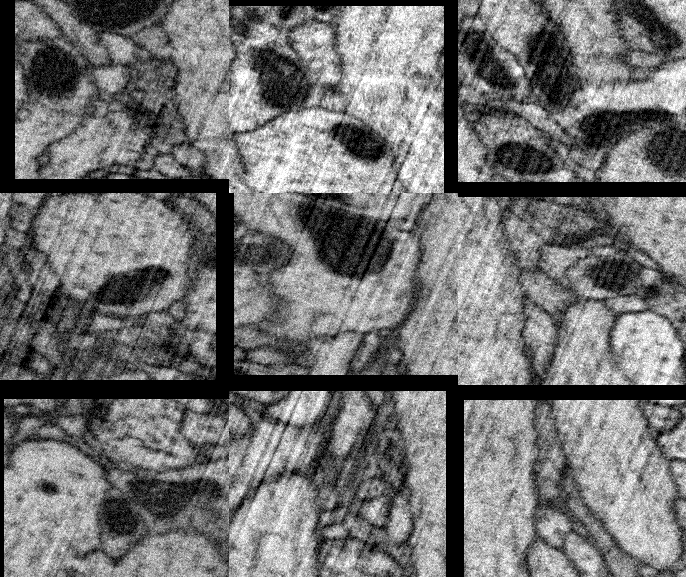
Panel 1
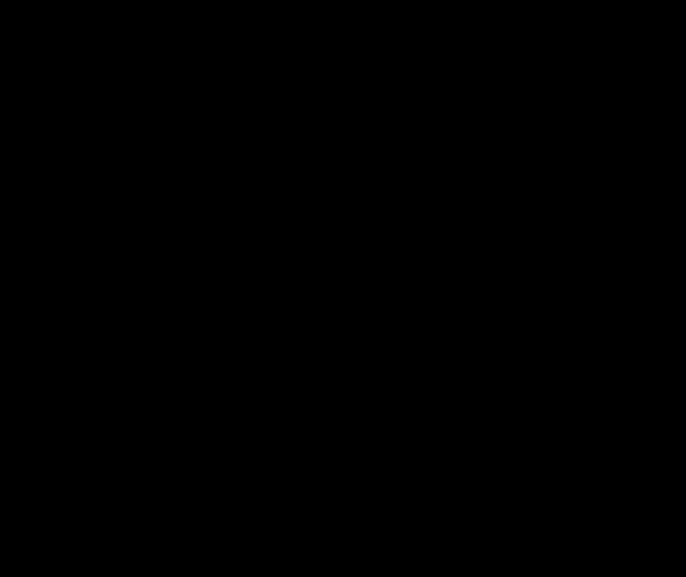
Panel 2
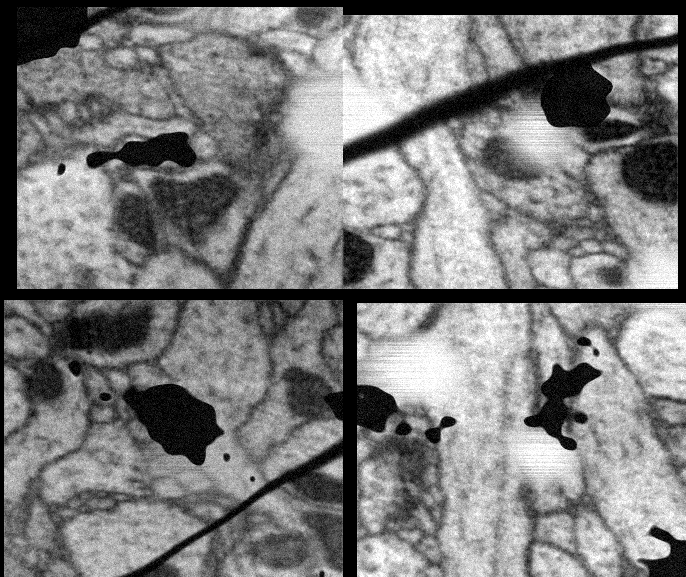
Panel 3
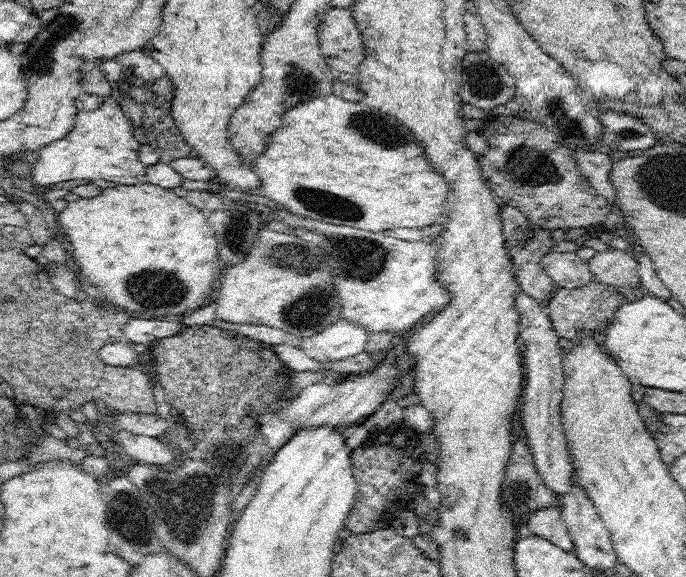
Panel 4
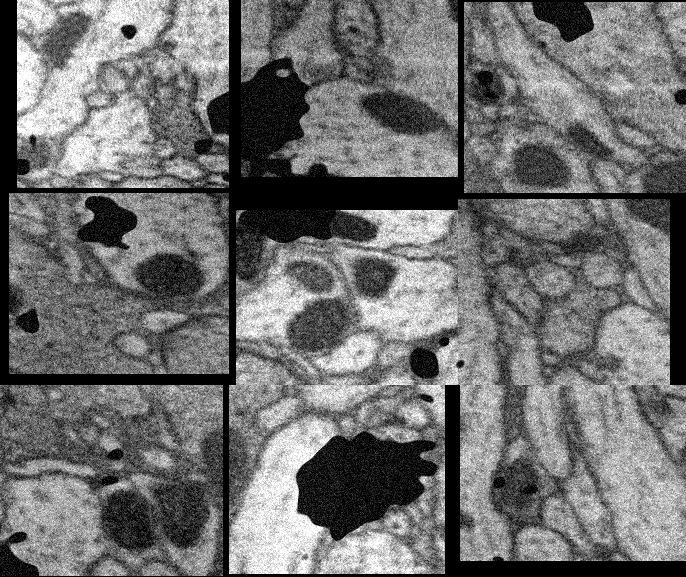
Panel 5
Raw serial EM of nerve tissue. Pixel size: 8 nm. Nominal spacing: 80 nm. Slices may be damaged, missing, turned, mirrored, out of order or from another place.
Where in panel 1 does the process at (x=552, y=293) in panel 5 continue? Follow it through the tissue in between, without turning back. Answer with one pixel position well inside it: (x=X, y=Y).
(x=555, y=261)

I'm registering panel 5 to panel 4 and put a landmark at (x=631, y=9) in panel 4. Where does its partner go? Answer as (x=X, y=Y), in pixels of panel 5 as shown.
(x=637, y=11)

